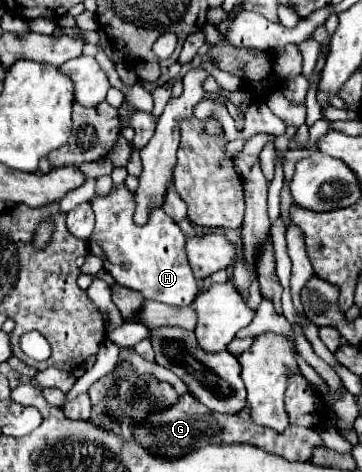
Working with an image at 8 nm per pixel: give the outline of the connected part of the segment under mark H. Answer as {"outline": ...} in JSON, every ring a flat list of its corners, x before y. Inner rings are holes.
{"outline":[[126,184,114,186,106,196,94,196,90,204,96,214,96,228,88,238,88,250,98,258,102,256,104,268,112,278,122,286,140,290,148,300,166,302,170,306,190,306,200,286,186,260,186,236,162,206,150,208,146,224,136,224,136,192,130,192]]}

